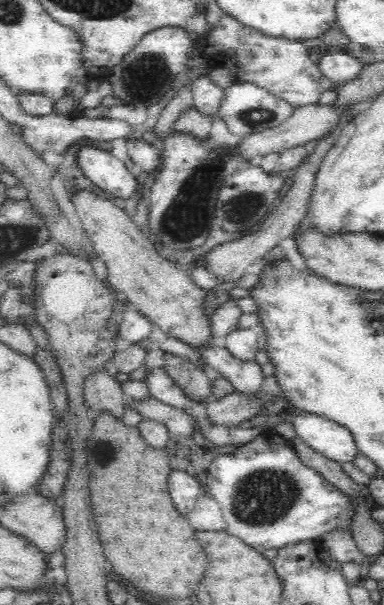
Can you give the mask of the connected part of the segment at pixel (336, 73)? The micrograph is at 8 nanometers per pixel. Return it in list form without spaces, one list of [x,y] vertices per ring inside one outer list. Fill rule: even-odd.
[[[336,53],[323,55],[317,65],[321,69],[321,74],[338,85],[357,78],[365,64],[349,53]]]

